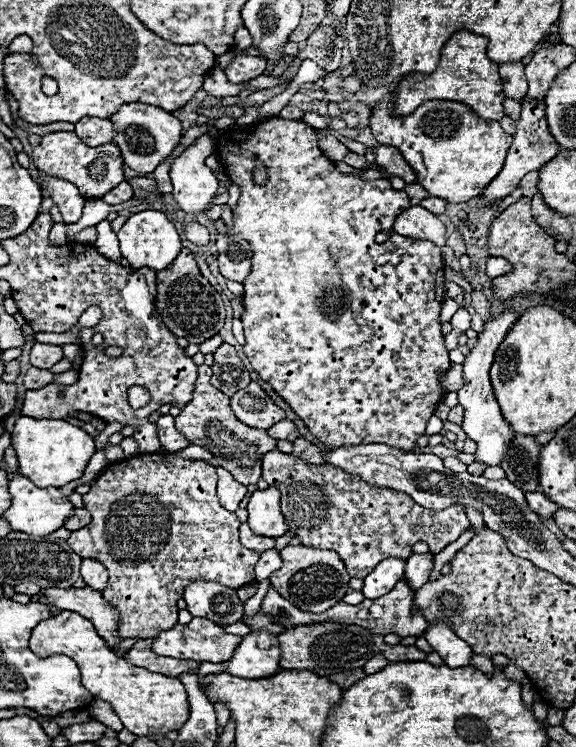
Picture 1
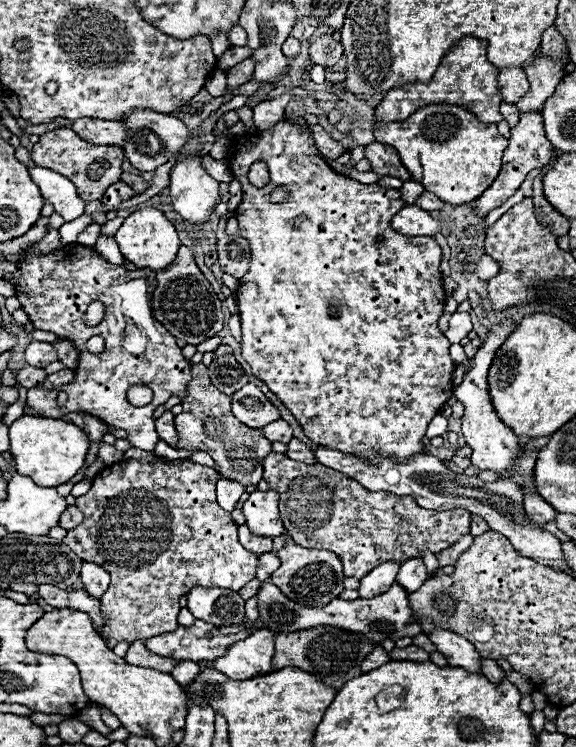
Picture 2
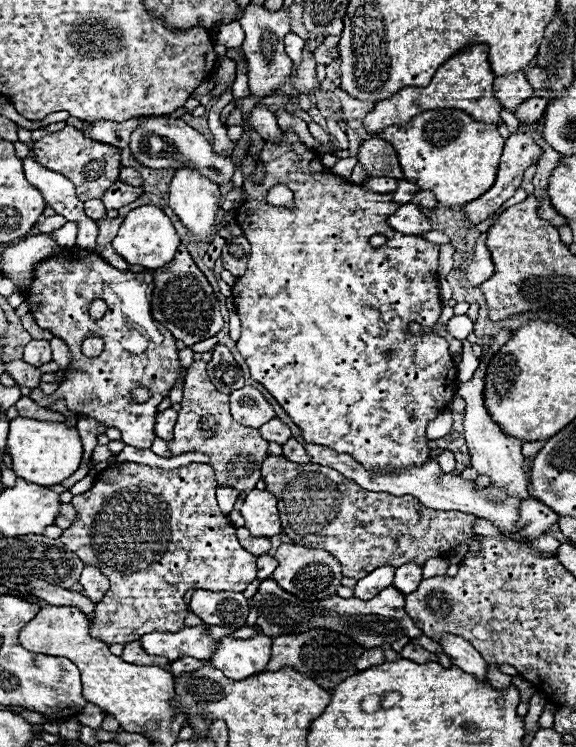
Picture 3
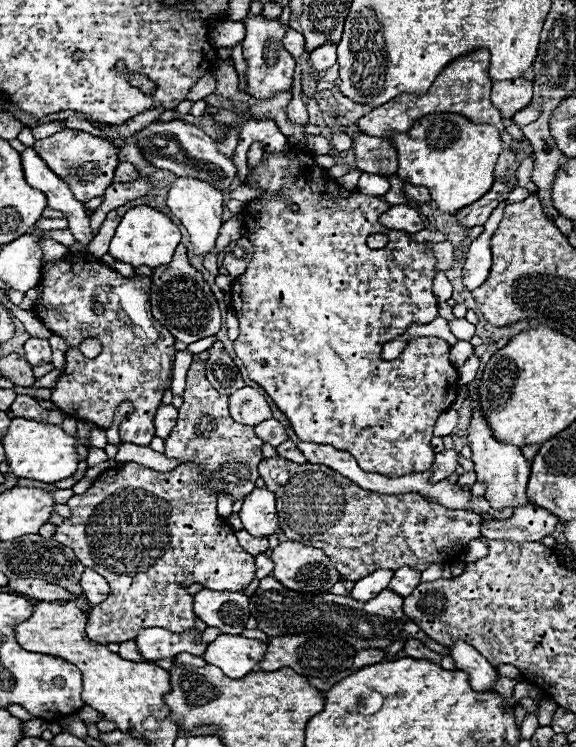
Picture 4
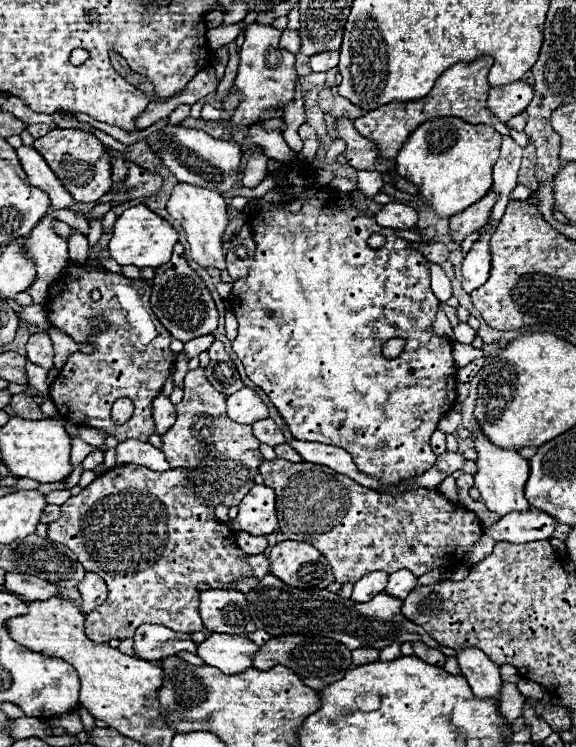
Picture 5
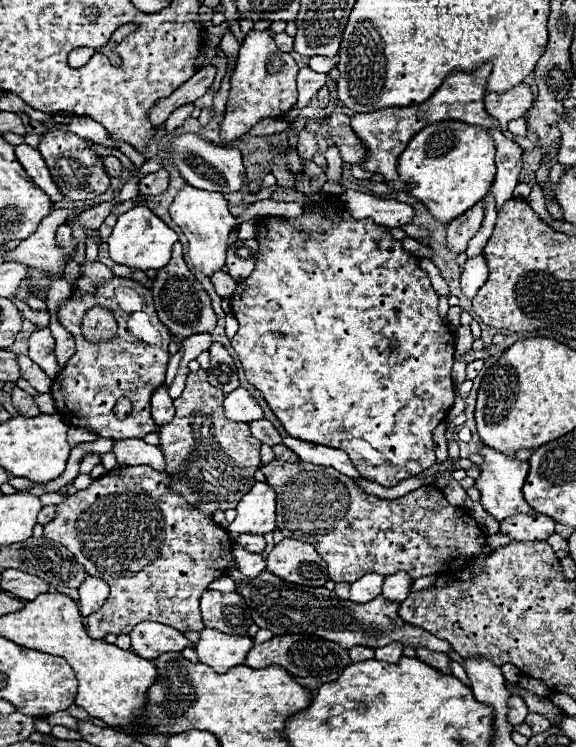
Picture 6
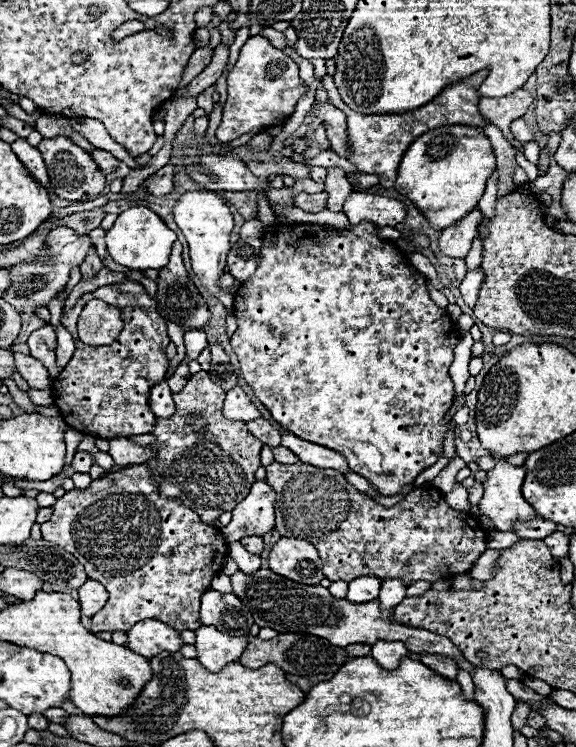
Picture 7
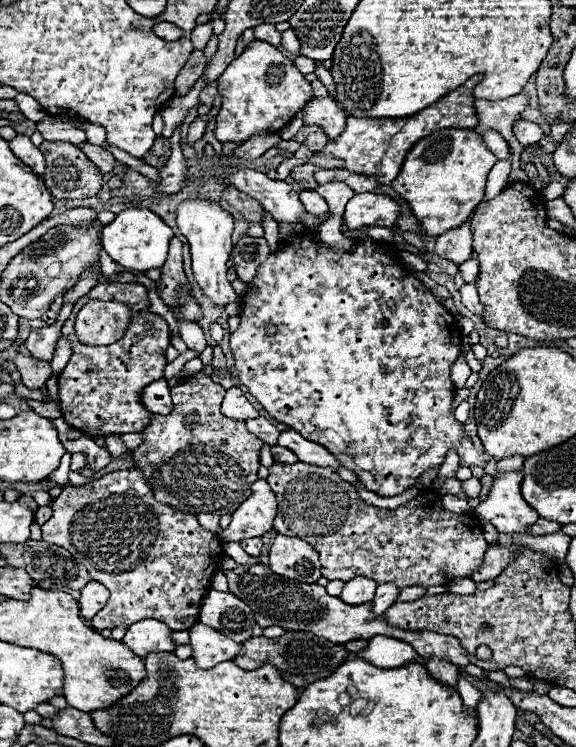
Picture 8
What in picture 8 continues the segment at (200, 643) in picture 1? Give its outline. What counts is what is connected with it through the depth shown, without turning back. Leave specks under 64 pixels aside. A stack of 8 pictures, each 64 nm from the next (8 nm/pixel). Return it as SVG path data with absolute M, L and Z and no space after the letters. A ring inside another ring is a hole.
M146 618L146 620L132 624L126 630L126 636L122 642L142 658L146 658L150 652L164 652L164 650L174 652L176 650L172 630L164 622L154 620L154 618Z

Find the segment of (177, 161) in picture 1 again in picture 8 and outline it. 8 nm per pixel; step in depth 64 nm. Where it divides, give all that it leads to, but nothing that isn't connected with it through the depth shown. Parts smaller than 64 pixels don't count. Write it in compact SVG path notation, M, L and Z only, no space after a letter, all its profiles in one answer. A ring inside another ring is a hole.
M190 198L178 204L176 208L176 222L180 232L188 238L190 252L192 252L192 272L202 288L202 292L216 304L216 306L226 306L238 298L238 294L232 290L230 282L226 280L226 262L232 252L232 228L234 220L232 216L214 200L208 198Z

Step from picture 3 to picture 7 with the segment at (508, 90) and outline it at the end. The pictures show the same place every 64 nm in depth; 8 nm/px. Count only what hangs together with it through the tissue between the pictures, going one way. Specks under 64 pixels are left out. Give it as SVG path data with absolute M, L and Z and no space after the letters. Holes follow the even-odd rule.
M518 88L516 92L502 96L502 98L480 98L480 112L490 120L490 124L496 124L504 136L510 140L516 150L520 150L520 142L514 140L510 132L510 122L522 118L532 104L532 94L524 88Z

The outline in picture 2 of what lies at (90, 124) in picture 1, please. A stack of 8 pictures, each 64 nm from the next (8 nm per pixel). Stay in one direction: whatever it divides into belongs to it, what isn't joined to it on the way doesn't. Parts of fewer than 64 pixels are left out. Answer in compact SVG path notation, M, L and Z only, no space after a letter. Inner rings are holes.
M80 118L72 124L72 130L90 144L108 146L108 144L124 144L124 124L116 120L100 120L100 118Z

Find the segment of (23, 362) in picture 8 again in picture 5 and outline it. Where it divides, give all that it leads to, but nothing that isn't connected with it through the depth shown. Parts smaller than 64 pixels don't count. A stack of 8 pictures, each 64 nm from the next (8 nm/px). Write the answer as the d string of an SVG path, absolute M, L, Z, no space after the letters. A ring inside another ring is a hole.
M32 362L26 364L26 372L28 372L28 384L42 390L42 392L48 392L48 382L46 382L46 376L48 376L48 370L46 368L40 368L40 366L34 366Z

